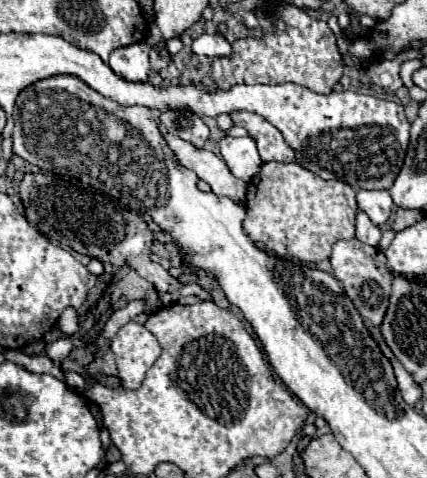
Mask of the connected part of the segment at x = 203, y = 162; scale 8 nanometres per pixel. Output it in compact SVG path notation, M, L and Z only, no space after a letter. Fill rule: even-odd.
M164 133L164 137L168 141L168 147L176 153L180 165L192 169L198 179L206 181L212 187L216 195L226 195L238 203L246 201L246 183L234 177L218 155L206 149L198 149L192 143L186 143L180 137L172 137L168 133Z

